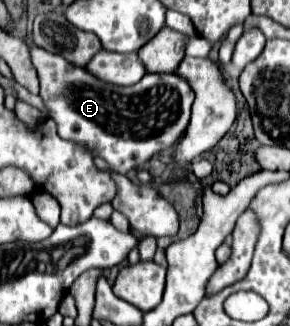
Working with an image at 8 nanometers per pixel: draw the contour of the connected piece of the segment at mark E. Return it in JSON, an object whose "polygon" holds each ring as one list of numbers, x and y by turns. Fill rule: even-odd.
{"polygon":[[37,46,31,48,31,58,39,72,41,98,45,100,51,118,57,122,59,136,63,140,71,140,87,148,93,158,103,158,109,164,109,168,117,174,127,174,129,170,135,170,137,166,147,162,151,156,175,146,189,126,191,104,195,94,191,92,191,86,183,82,177,74,145,74,137,84,125,88,105,84,95,76,87,74,83,68,75,68,61,56,49,54]]}

